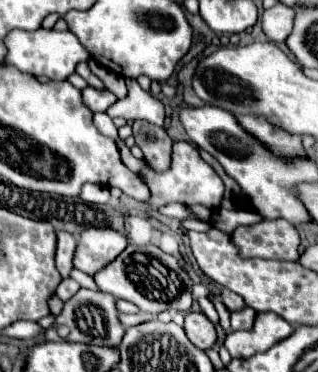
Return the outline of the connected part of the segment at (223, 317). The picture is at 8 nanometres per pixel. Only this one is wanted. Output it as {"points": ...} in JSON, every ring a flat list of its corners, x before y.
{"points":[[209,294,209,300,213,302,213,306,215,306,217,312,219,312,219,320,221,320,223,330,225,330,225,332,231,332,231,328,229,328,229,316,231,316,231,312,227,310,227,306,225,306,215,294]]}

